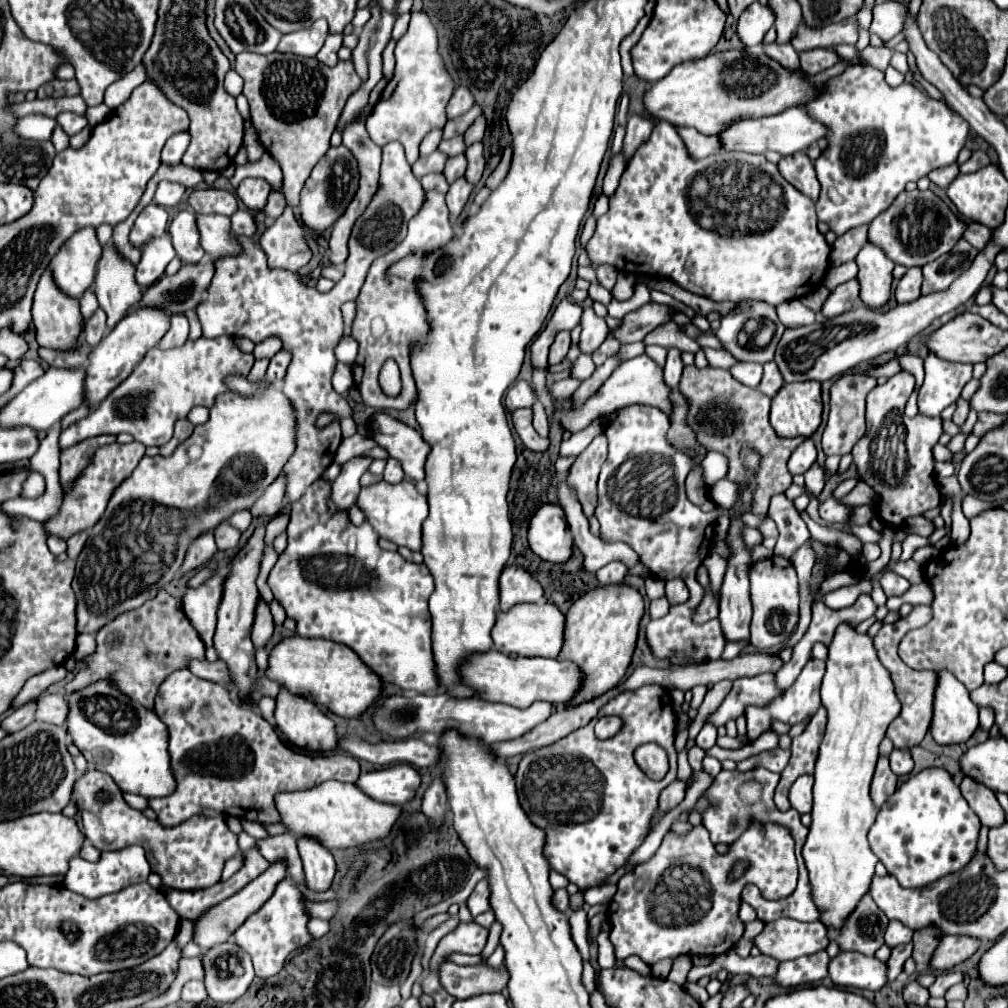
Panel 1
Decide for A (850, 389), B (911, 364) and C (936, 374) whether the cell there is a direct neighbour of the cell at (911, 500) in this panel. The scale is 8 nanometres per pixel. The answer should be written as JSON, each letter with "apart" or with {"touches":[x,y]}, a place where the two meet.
{"A":{"touches":[864,419]},"B":{"touches":[912,375]},"C":{"touches":[929,415]}}

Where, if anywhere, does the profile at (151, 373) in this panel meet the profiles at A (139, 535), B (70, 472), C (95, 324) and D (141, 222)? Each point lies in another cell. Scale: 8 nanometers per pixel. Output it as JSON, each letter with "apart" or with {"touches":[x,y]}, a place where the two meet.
{"A":{"touches":[216,398]},"B":{"touches":[88,438]},"C":"apart","D":"apart"}

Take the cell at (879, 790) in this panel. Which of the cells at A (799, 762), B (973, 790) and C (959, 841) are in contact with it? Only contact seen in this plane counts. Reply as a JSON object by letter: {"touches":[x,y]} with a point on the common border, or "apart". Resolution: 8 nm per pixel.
{"A":"apart","B":"apart","C":{"touches":[888,797]}}

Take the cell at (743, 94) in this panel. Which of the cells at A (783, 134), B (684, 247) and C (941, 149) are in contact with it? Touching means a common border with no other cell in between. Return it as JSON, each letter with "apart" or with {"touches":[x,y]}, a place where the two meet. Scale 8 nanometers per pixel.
{"A":{"touches":[760,117]},"B":{"touches":[665,121]},"C":{"touches":[813,98]}}

